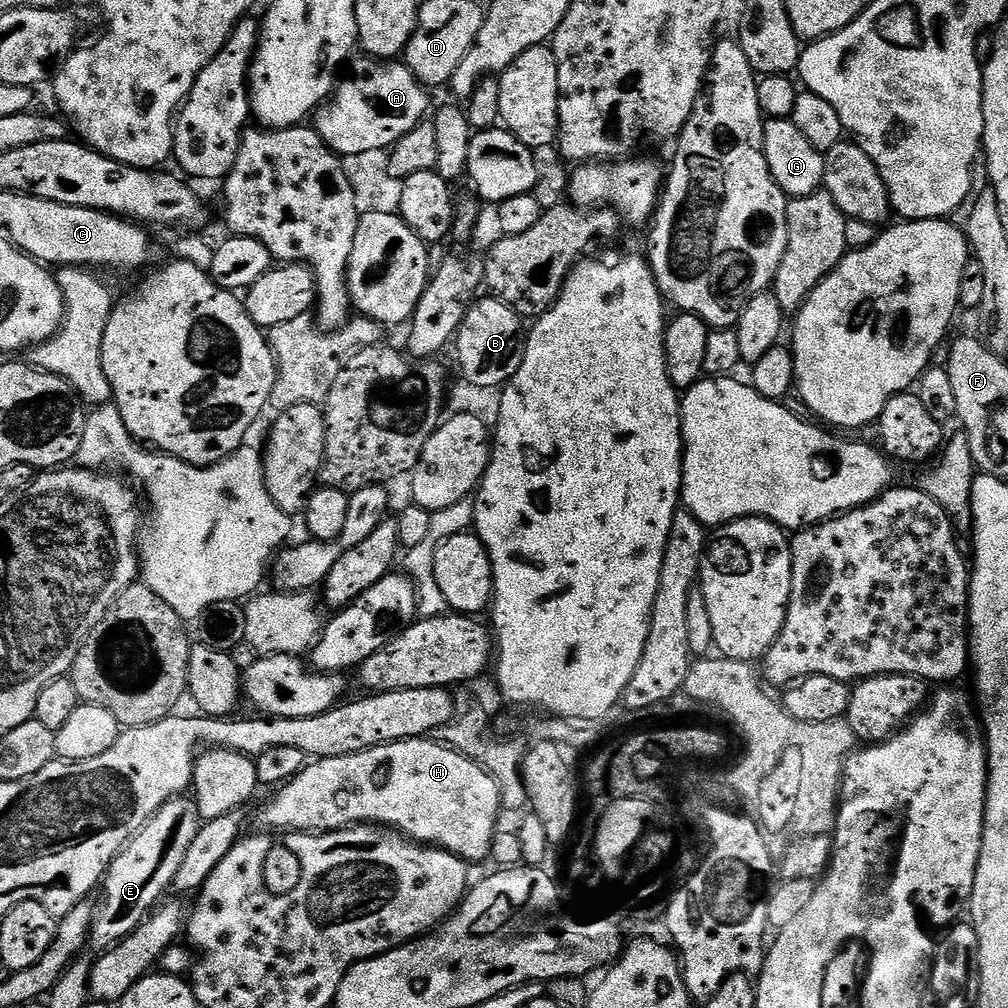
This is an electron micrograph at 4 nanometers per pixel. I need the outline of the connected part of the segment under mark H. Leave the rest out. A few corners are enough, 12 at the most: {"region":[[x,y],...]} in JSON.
{"region":[[432,738],[313,759],[261,829],[489,859],[500,786]]}

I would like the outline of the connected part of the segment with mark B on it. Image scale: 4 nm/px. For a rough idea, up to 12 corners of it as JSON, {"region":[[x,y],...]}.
{"region":[[477,299],[454,337],[476,388],[522,366],[526,324],[509,304]]}

